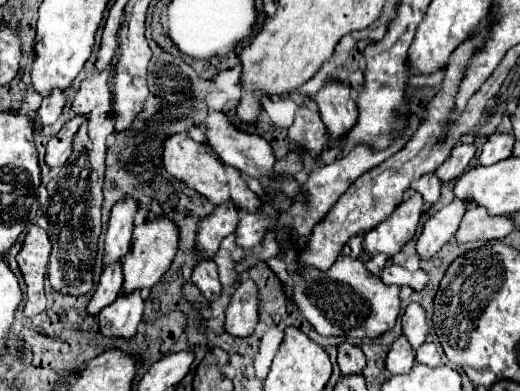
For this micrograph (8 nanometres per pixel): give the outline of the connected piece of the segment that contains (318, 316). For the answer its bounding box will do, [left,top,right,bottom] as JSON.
[281,249,429,339]

